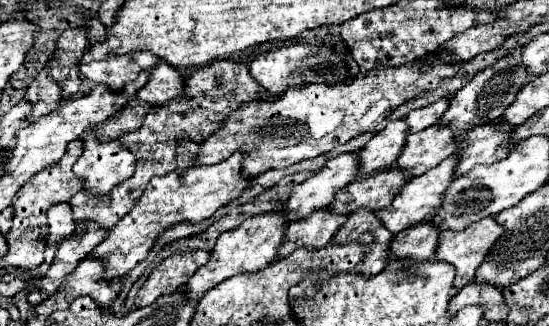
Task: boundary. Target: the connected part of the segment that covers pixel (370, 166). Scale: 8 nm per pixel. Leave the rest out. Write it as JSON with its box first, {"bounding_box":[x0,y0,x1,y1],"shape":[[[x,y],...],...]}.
{"bounding_box":[360,118,410,176],"shape":[[[404,118],[390,120],[388,126],[374,134],[374,138],[360,152],[360,176],[372,174],[372,170],[384,170],[396,164],[410,128]]]}

